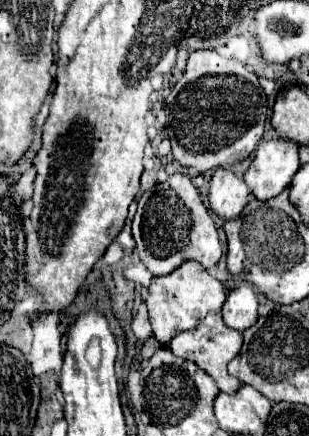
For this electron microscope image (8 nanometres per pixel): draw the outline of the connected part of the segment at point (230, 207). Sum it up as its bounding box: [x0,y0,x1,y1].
[208,169,250,219]

